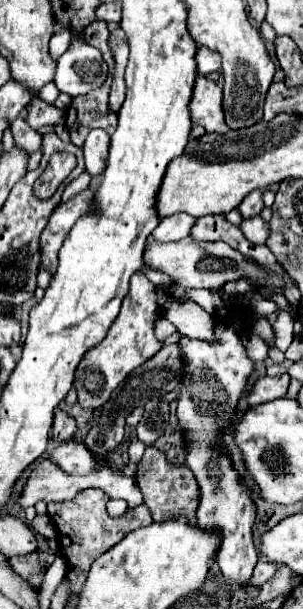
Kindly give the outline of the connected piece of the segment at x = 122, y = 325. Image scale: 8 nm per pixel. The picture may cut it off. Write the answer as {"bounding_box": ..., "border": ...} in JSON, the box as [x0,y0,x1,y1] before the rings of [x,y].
{"bounding_box":[74,273,162,409],"border":[[[136,273],[130,279],[130,291],[122,301],[122,309],[116,321],[110,325],[104,341],[88,349],[84,361],[80,361],[74,377],[74,387],[78,391],[78,403],[86,409],[96,409],[108,401],[110,393],[134,371],[138,365],[154,357],[162,349],[162,341],[154,335],[154,323],[158,319],[156,309],[156,285],[152,285],[144,273]]]}

